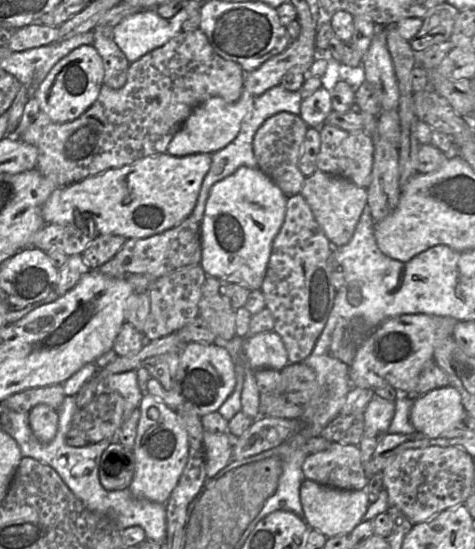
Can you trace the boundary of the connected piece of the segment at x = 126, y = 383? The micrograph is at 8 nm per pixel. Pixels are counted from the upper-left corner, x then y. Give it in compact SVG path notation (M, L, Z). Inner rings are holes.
M136 371L111 374L99 378L96 395L116 392L124 399L123 422L125 422L139 405L144 396L137 382Z

